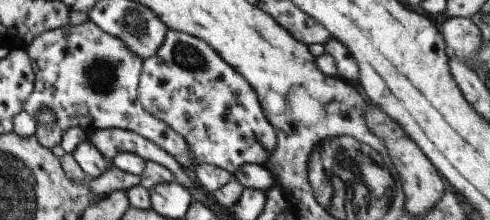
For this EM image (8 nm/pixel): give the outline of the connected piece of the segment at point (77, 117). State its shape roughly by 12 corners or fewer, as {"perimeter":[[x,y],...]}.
{"perimeter":[[86,20],[34,36],[22,109],[41,146],[125,129],[181,166],[185,138],[143,110],[143,60]]}

